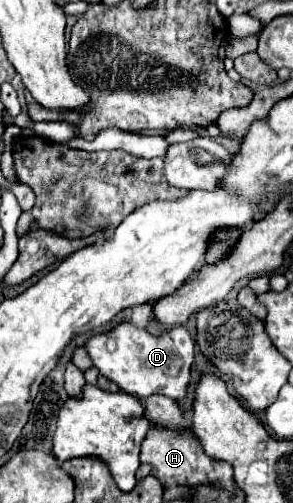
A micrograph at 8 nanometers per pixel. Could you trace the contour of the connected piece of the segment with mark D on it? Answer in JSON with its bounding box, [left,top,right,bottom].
[85,322,195,400]

